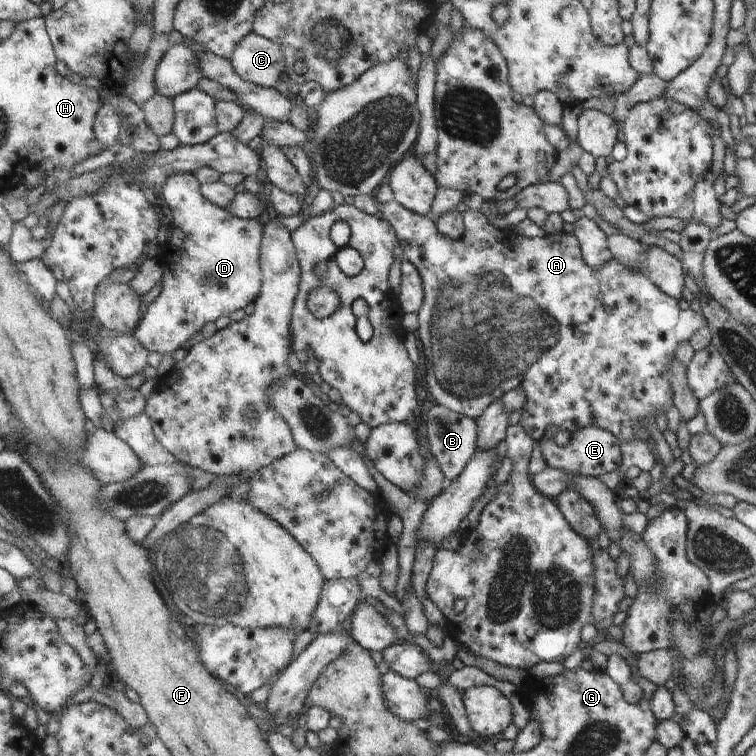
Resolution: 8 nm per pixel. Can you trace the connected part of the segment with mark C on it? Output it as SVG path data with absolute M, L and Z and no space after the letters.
M255 32L240 40L240 44L237 45L233 58L230 61L235 72L241 78L268 89L277 88L279 81L286 78L286 54L282 46Z

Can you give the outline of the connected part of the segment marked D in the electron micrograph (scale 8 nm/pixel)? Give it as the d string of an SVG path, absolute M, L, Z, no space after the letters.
M179 173L167 179L161 196L172 212L173 224L170 238L157 257L163 275L159 296L147 306L143 320L133 333L151 353L173 354L177 348L189 346L193 336L201 333L203 326L219 320L221 316L233 314L260 296L263 274L260 265L263 241L263 220L242 219L231 214L229 209L216 205L202 193L202 184L193 173Z

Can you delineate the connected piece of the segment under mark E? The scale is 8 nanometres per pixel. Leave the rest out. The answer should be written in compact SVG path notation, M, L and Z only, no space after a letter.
M589 425L569 433L569 439L564 446L558 446L553 439L538 440L540 452L546 466L554 469L564 470L567 474L585 475L598 477L604 472L616 470L621 462L620 442L606 430Z

